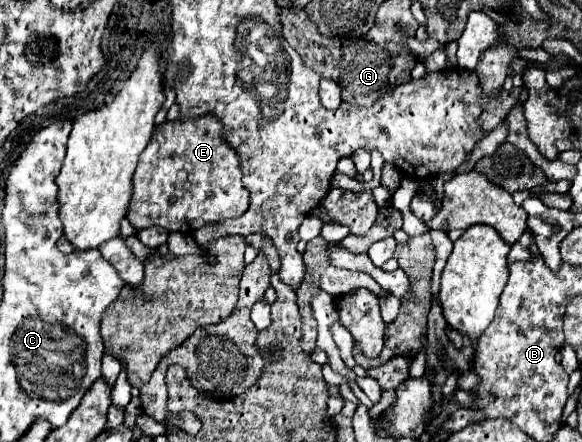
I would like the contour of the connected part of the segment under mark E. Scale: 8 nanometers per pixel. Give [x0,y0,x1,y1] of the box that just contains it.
[128,115,250,231]

